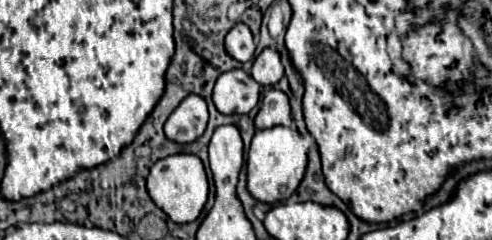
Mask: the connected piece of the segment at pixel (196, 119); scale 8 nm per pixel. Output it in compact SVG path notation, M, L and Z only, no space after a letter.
M187 95L179 107L169 115L163 131L167 139L175 143L193 143L199 139L207 127L207 103L199 95Z

